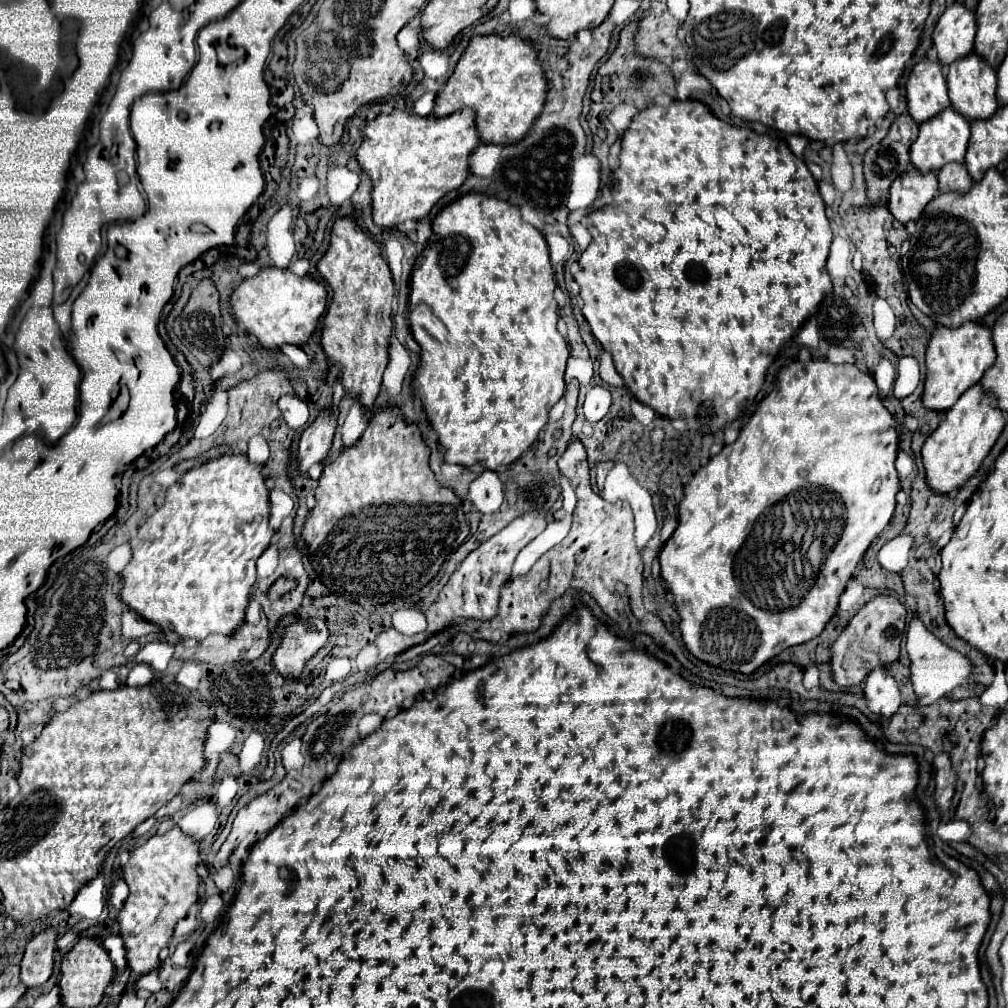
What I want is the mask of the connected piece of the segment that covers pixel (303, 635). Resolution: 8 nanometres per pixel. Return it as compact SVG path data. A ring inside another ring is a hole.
M298 621L286 627L280 647L274 653L274 667L290 679L300 677L308 659L326 645L328 627L324 621Z

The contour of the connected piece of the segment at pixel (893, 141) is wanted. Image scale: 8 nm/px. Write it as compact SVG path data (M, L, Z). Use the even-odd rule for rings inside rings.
M898 115L888 131L888 135L874 147L870 147L864 155L864 177L866 177L866 189L868 189L868 205L874 207L876 203L888 199L888 189L890 189L890 183L906 173L910 169L910 159L908 159L908 151L910 151L910 145L916 141L916 135L918 135L918 123L908 115Z

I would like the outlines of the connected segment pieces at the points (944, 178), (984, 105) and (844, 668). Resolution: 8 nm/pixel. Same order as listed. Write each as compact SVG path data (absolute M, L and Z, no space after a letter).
M948 163L946 167L942 167L942 171L938 173L938 183L940 183L940 191L956 191L956 193L968 193L972 187L970 175L966 171L964 165L958 163Z
M970 53L966 59L960 59L958 63L952 63L948 71L948 95L950 95L952 107L960 115L964 115L964 119L968 121L990 119L998 109L994 69L984 59L980 59L976 53Z
M878 595L868 601L844 627L840 637L830 647L830 673L832 681L840 687L860 685L876 667L888 667L900 655L900 641L906 629L906 609L890 595Z

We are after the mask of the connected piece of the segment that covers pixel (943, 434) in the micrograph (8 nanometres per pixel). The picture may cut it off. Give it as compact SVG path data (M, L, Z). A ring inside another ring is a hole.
M978 385L970 387L956 403L944 413L944 421L922 445L922 463L926 471L928 487L936 495L950 495L954 489L966 485L966 481L976 475L984 457L990 453L998 435L1002 433L1006 421L990 407L990 399L978 391Z

